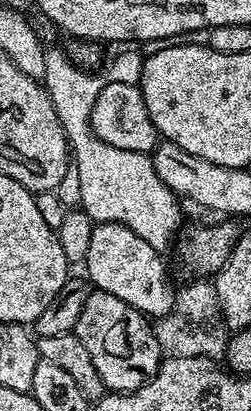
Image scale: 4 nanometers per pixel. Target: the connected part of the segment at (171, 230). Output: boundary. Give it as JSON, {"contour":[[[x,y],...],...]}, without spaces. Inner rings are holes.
{"contour":[[[47,48],[44,53],[44,75],[42,81],[46,86],[46,93],[52,99],[52,107],[56,107],[56,117],[60,119],[63,131],[66,132],[66,140],[69,148],[72,150],[72,165],[76,170],[78,168],[78,197],[82,200],[80,205],[81,212],[88,214],[93,221],[111,221],[112,223],[120,223],[124,227],[128,227],[132,231],[136,231],[136,235],[140,235],[140,239],[144,239],[144,243],[148,243],[152,248],[159,251],[166,251],[166,248],[171,248],[172,242],[179,236],[180,224],[178,225],[178,204],[179,198],[167,187],[160,176],[156,173],[156,167],[153,166],[151,158],[144,153],[137,153],[136,151],[120,151],[120,147],[112,147],[112,143],[104,143],[92,131],[90,126],[90,116],[92,115],[92,107],[96,107],[96,99],[100,95],[102,86],[104,84],[104,77],[98,74],[98,71],[91,71],[89,68],[83,67],[81,64],[75,63],[69,52],[65,48],[51,49]]]}

